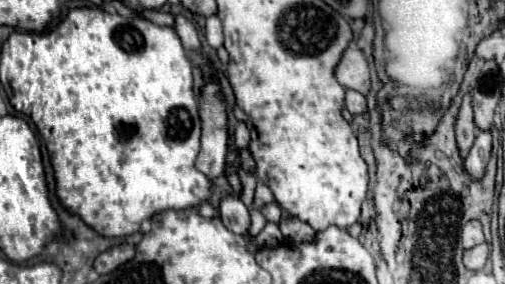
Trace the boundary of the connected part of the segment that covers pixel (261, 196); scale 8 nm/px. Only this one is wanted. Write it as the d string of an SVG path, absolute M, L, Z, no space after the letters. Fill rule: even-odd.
M257 181L257 189L255 189L255 197L253 197L253 209L261 209L271 201L273 201L273 193L269 191L269 187L265 183Z

